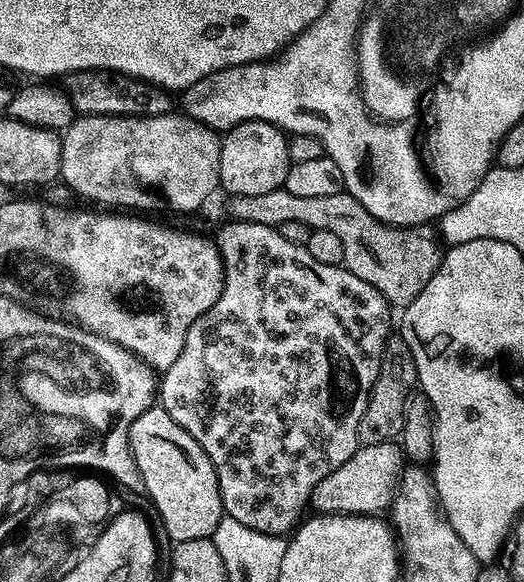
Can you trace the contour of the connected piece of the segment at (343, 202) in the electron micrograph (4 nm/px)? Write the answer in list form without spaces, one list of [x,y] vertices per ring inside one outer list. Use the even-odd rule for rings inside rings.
[[[280,188],[273,192],[265,192],[261,196],[237,196],[234,194],[229,201],[231,201],[232,212],[230,215],[236,221],[265,224],[278,228],[281,224],[286,224],[288,220],[297,220],[301,224],[310,226],[312,230],[333,232],[340,238],[341,244],[345,244],[343,265],[357,276],[361,276],[361,280],[365,280],[365,284],[373,284],[373,288],[377,288],[377,292],[381,292],[392,307],[406,308],[410,302],[417,300],[421,288],[425,288],[425,284],[429,284],[429,280],[433,280],[441,261],[440,243],[434,233],[431,235],[427,231],[430,229],[423,226],[386,226],[374,218],[354,196],[346,192],[337,196],[293,196],[293,192]]]

